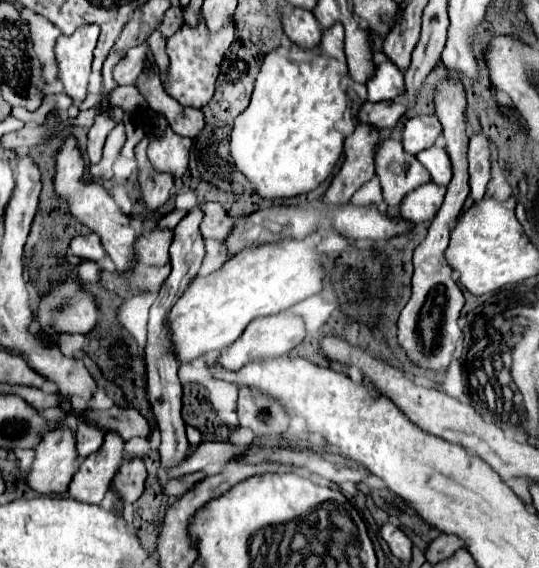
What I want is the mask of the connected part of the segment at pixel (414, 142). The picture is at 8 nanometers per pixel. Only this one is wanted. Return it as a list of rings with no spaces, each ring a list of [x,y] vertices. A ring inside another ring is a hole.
[[[417,115],[405,123],[403,129],[403,147],[409,153],[419,153],[435,143],[443,133],[443,127],[435,115]]]

